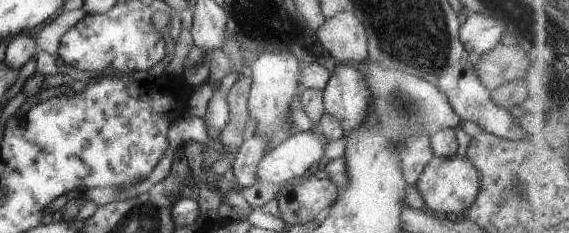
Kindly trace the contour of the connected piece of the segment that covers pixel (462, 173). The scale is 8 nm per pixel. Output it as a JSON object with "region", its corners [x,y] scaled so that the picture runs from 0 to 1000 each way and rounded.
{"region":[[[803,661],[787,678],[761,670],[757,691],[740,730],[726,803],[733,807],[742,845],[745,897],[750,906],[764,906],[773,927],[782,914],[810,927],[831,871],[842,811],[842,773],[840,734],[819,674]]]}

